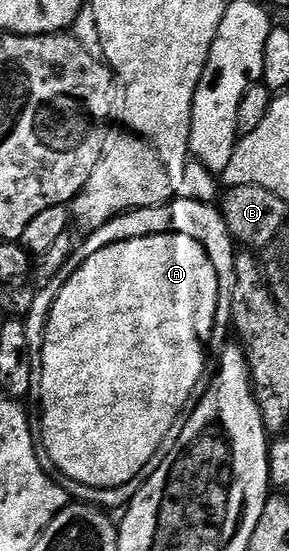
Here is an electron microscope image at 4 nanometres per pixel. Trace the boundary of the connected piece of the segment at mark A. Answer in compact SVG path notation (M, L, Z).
M190 236L135 238L115 242L102 248L102 252L94 252L94 256L87 258L76 269L54 300L52 311L48 314L48 326L44 329L44 347L38 355L38 390L40 386L38 438L42 443L43 453L54 459L59 473L70 476L70 480L78 480L78 484L86 484L90 488L113 490L122 484L130 484L130 480L141 477L153 465L158 444L162 444L166 432L170 432L170 424L174 424L174 420L178 420L178 416L185 413L186 407L197 393L196 385L204 374L206 343L214 328L214 312L217 308L218 276L214 273L214 264L210 264L210 256L206 256L202 244L198 244L198 240L190 240Z

